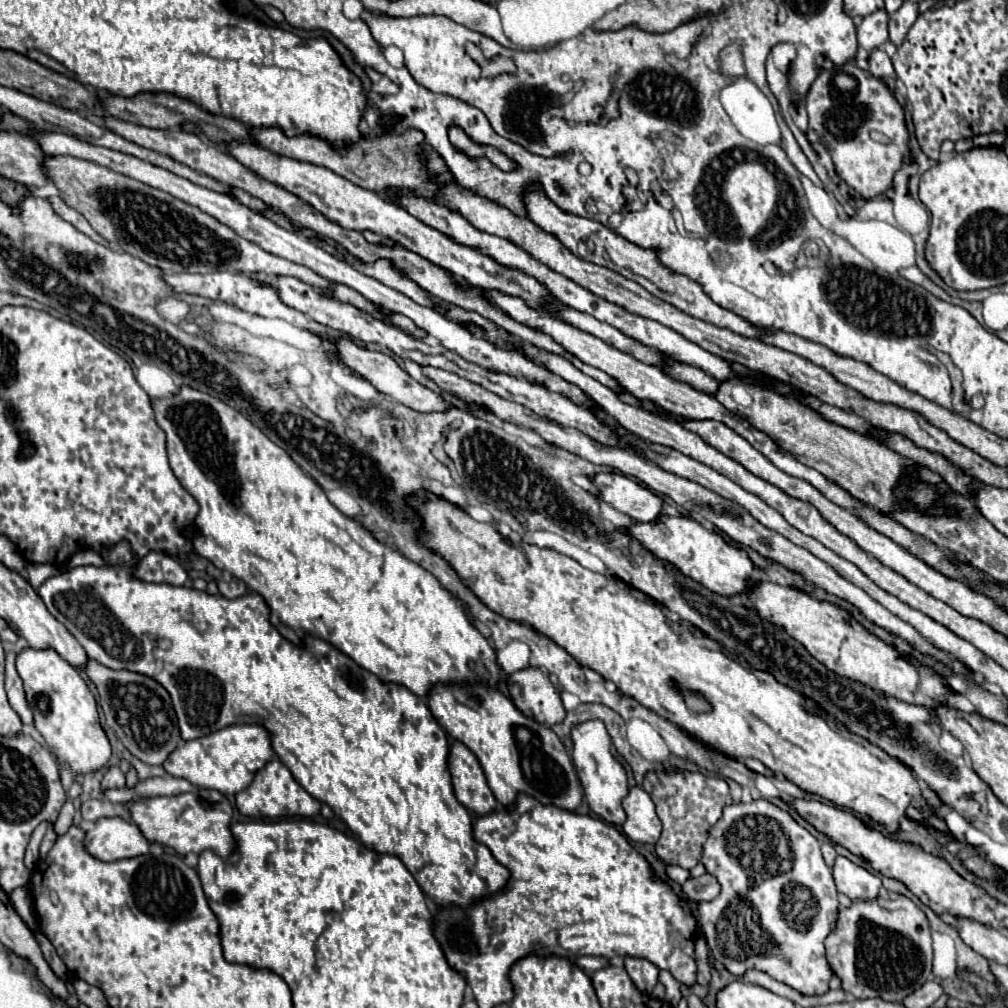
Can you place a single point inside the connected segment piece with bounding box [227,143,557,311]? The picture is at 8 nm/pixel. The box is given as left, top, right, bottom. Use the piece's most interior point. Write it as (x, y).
(336, 198)

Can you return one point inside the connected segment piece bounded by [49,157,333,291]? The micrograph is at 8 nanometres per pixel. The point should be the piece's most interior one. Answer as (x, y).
(161, 230)

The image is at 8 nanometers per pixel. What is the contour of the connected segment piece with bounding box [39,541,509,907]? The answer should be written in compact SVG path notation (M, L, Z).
M119 541L111 547L103 547L101 557L105 561L103 567L81 565L81 567L75 567L71 571L49 577L39 587L39 597L47 605L49 613L57 621L61 621L67 627L67 631L79 641L79 645L85 649L89 659L95 659L109 669L129 669L129 671L135 671L135 673L141 673L141 675L147 675L147 677L151 675L157 683L161 683L173 699L173 707L175 707L175 713L177 713L177 719L179 719L179 729L181 729L183 739L195 739L195 737L201 737L201 735L209 735L213 729L221 729L221 727L227 727L227 725L233 725L233 723L261 725L271 735L273 753L281 759L281 763L285 763L285 767L297 779L297 783L301 783L305 787L305 791L309 791L315 799L319 799L321 803L327 803L347 823L347 827L355 835L359 835L359 841L365 843L365 847L369 847L373 851L379 851L379 853L397 855L405 863L405 867L411 871L411 875L417 879L419 887L437 905L467 907L473 901L485 899L487 895L493 895L493 893L497 893L505 887L505 883L509 879L509 871L495 861L495 857L491 855L491 851L485 845L473 841L473 833L471 833L471 821L473 819L467 813L467 809L453 795L451 777L449 777L449 771L447 771L447 757L449 757L447 735L439 727L439 723L433 719L433 715L431 715L423 697L411 693L403 685L381 681L377 675L369 673L367 669L357 665L351 657L347 657L337 647L333 647L331 643L327 643L319 637L305 635L301 639L301 645L291 643L289 639L285 639L271 625L269 609L265 613L265 601L257 593L243 595L239 599L227 599L223 595L211 595L207 591L177 587L177 585L169 585L169 583L145 583L145 581L141 581L133 575L135 567L139 563L139 557L131 551L129 541Z

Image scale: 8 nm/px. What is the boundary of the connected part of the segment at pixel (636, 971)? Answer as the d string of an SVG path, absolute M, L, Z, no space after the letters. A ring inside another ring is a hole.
M625 957L625 971L629 973L633 985L637 987L637 991L641 991L643 995L651 995L653 987L657 985L657 975L659 975L659 967L653 965L647 959L639 959L639 957Z

